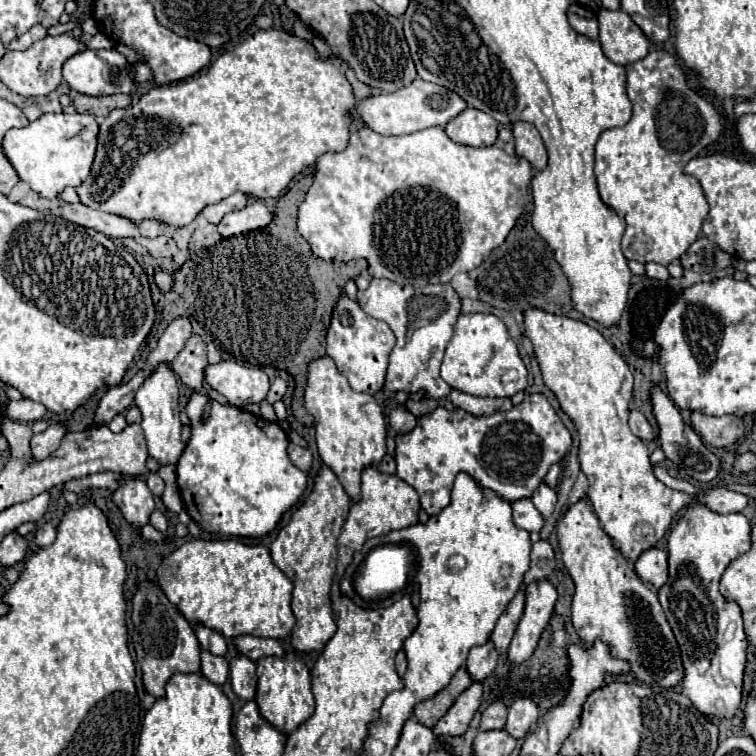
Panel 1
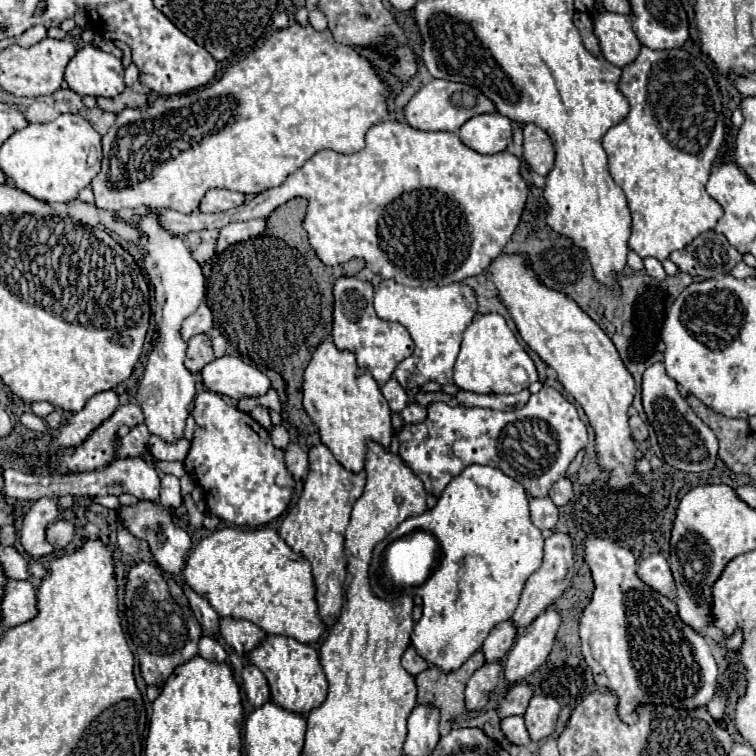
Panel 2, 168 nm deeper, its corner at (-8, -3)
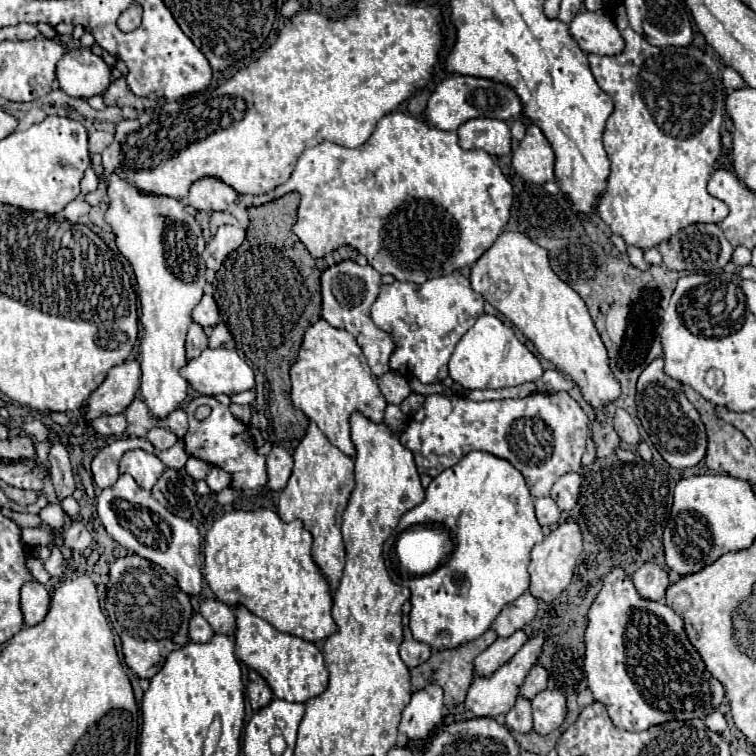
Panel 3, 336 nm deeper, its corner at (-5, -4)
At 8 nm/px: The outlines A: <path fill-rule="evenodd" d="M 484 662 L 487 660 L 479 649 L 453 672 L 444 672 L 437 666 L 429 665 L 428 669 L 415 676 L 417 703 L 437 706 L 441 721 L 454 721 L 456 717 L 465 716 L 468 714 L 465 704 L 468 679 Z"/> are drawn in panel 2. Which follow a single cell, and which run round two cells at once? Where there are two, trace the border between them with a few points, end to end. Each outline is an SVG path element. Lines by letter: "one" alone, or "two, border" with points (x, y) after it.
A: one

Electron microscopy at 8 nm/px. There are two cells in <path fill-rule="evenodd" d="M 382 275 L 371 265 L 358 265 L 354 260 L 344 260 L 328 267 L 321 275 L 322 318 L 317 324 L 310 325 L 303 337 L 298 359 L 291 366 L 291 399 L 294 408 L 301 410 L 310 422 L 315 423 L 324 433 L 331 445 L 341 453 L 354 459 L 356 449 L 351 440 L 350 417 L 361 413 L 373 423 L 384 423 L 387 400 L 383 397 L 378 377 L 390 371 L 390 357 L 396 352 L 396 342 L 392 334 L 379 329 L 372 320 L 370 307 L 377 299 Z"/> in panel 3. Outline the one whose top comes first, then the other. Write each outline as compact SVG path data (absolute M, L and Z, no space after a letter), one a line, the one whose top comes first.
M344 260L328 267L321 275L322 319L337 329L351 333L363 350L366 361L375 376L381 377L390 371L390 357L396 352L392 334L379 329L372 320L370 307L377 299L382 275L371 265L358 265L354 260Z
M321 318L317 324L307 328L290 375L294 408L301 410L310 422L315 423L331 445L354 459L356 449L351 440L350 417L359 412L373 423L384 423L383 416L388 402L353 335L345 329L333 328Z

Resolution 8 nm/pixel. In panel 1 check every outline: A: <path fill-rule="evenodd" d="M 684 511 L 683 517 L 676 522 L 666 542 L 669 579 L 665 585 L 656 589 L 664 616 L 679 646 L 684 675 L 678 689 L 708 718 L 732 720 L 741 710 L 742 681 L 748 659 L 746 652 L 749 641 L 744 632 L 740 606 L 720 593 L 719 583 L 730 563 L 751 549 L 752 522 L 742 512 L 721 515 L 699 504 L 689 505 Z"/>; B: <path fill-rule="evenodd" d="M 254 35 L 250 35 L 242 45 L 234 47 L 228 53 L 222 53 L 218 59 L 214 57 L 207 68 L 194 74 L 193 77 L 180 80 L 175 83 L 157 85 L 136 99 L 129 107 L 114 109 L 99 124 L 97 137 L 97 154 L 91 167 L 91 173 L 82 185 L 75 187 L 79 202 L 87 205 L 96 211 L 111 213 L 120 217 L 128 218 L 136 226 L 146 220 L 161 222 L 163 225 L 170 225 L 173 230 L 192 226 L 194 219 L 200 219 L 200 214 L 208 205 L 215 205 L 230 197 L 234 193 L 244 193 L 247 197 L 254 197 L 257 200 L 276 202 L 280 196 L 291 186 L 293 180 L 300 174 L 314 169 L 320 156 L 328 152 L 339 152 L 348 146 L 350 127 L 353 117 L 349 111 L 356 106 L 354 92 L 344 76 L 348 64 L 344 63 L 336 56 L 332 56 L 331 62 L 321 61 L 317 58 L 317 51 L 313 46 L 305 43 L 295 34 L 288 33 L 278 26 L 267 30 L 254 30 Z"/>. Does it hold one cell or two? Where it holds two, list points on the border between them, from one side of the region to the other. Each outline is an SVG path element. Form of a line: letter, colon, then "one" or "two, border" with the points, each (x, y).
A: one
B: one

